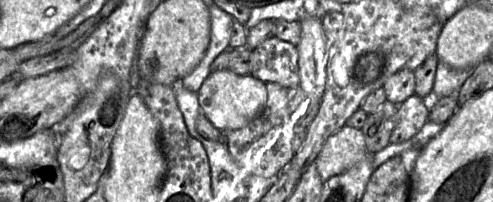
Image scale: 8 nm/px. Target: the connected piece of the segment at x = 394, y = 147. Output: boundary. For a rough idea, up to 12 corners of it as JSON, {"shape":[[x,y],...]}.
{"shape":[[427,120],[412,138],[374,154],[374,169],[399,156],[410,175],[422,149],[444,124]]}

